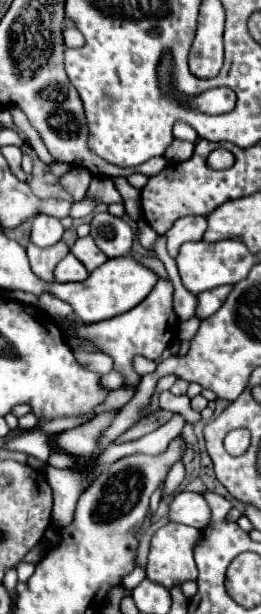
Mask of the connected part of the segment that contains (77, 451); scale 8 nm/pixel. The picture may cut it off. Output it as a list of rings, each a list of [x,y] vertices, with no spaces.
[[[120,409],[104,411],[104,413],[96,415],[92,421],[80,425],[80,427],[74,427],[74,429],[52,435],[48,439],[48,445],[52,449],[64,451],[64,453],[68,453],[72,457],[90,457],[94,453],[94,449],[96,449],[98,435],[112,423],[112,419],[118,413],[120,413]]]

